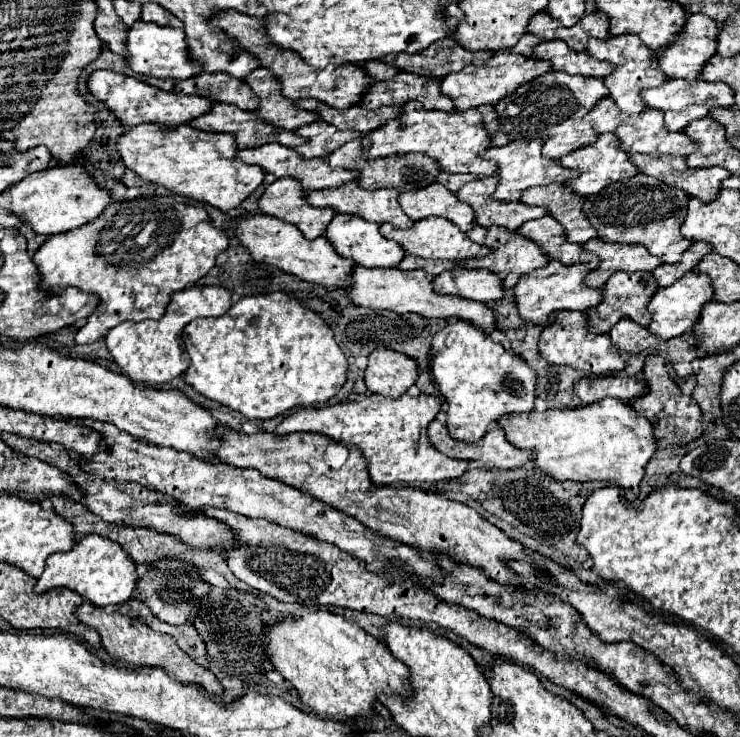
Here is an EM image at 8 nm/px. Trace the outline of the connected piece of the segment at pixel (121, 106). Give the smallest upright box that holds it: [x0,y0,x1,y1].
[87,71,211,127]

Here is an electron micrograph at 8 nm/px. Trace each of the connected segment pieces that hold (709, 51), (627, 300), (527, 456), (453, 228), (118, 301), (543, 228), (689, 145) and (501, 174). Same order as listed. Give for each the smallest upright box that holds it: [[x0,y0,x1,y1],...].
[[657,15,717,79],[585,271,657,333],[427,421,531,469],[379,217,489,261],[33,195,229,345],[517,215,599,269],[587,97,695,157],[485,141,575,201]]

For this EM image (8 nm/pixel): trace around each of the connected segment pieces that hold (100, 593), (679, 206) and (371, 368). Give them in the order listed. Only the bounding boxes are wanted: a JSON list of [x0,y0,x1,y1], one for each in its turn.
[[35,533,139,607],[581,173,691,263],[365,349,417,397]]

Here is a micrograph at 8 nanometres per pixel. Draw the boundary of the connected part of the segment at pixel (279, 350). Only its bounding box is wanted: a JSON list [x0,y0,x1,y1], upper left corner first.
[183,291,347,419]

